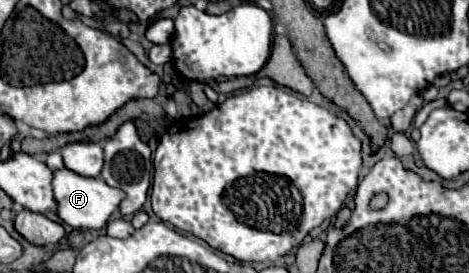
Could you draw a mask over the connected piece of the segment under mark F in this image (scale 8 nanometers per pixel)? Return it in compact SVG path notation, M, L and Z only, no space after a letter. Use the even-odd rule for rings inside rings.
M67 167L53 171L53 197L57 203L57 217L71 225L73 229L101 229L107 225L113 211L123 201L125 193L121 189L109 187L101 177L83 177Z

